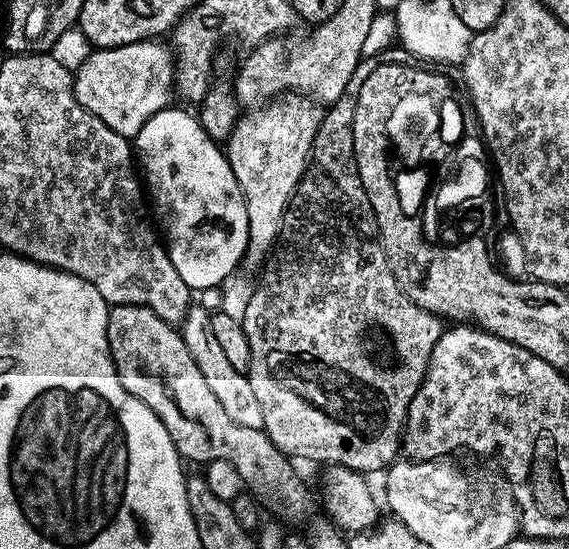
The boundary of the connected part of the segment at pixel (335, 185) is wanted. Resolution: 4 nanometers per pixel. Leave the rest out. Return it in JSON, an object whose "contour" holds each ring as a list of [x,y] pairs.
{"contour":[[[373,59],[361,60],[356,70],[352,70],[352,78],[348,78],[348,86],[344,86],[344,94],[340,94],[340,98],[336,98],[336,102],[323,111],[322,121],[316,130],[316,138],[310,147],[310,158],[306,162],[302,181],[294,192],[294,199],[290,201],[285,216],[282,217],[280,243],[273,249],[272,259],[261,273],[263,276],[258,289],[251,294],[246,309],[240,312],[244,334],[248,334],[248,350],[252,350],[252,362],[248,375],[252,382],[252,391],[256,394],[256,402],[260,402],[260,410],[264,410],[262,431],[268,434],[268,438],[272,438],[272,442],[286,456],[291,458],[299,456],[302,460],[323,460],[323,465],[351,468],[353,472],[363,474],[378,471],[381,473],[399,459],[408,406],[412,398],[416,398],[416,390],[424,382],[428,362],[432,358],[432,350],[444,331],[443,321],[433,316],[428,310],[416,306],[416,302],[412,302],[412,298],[408,298],[408,294],[404,294],[402,287],[396,282],[378,235],[374,207],[368,202],[364,182],[360,182],[352,138],[352,122],[356,118],[356,98],[360,94],[360,86],[364,86],[364,81],[368,79],[368,74],[372,74],[374,67],[376,64]]]}

